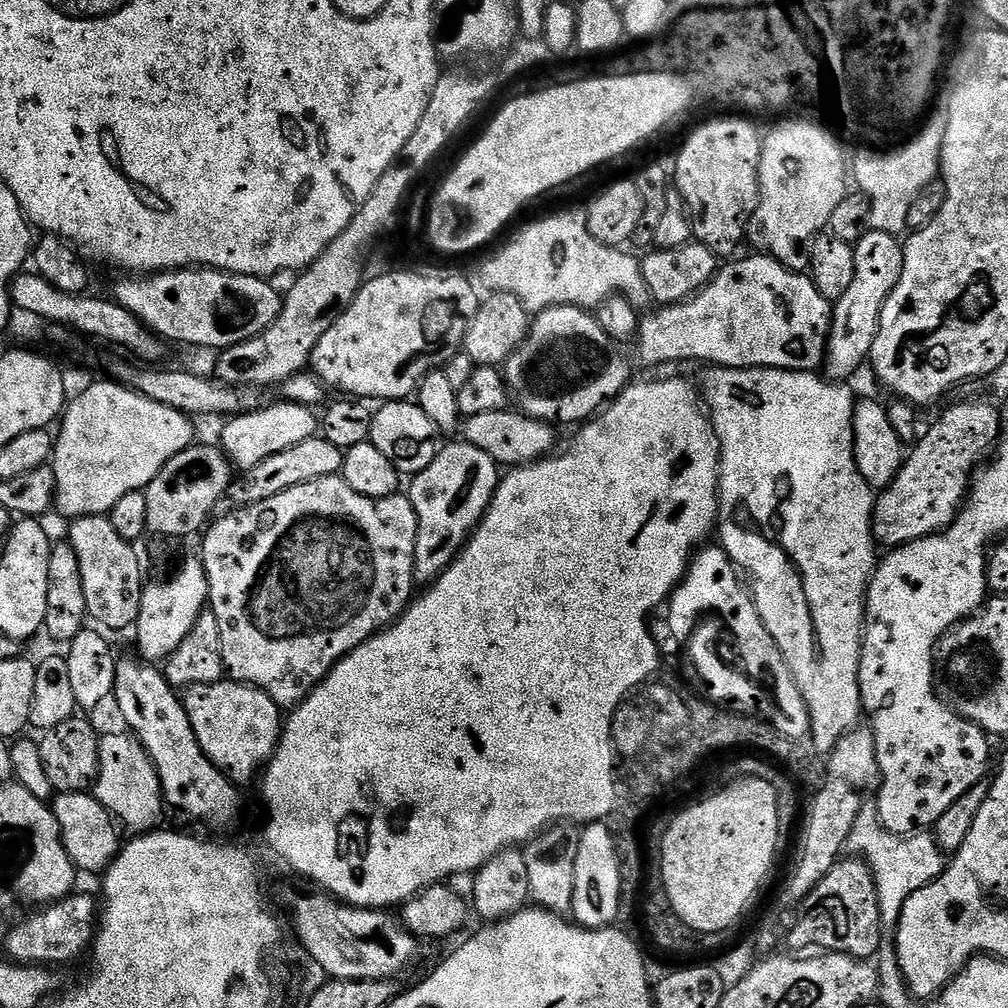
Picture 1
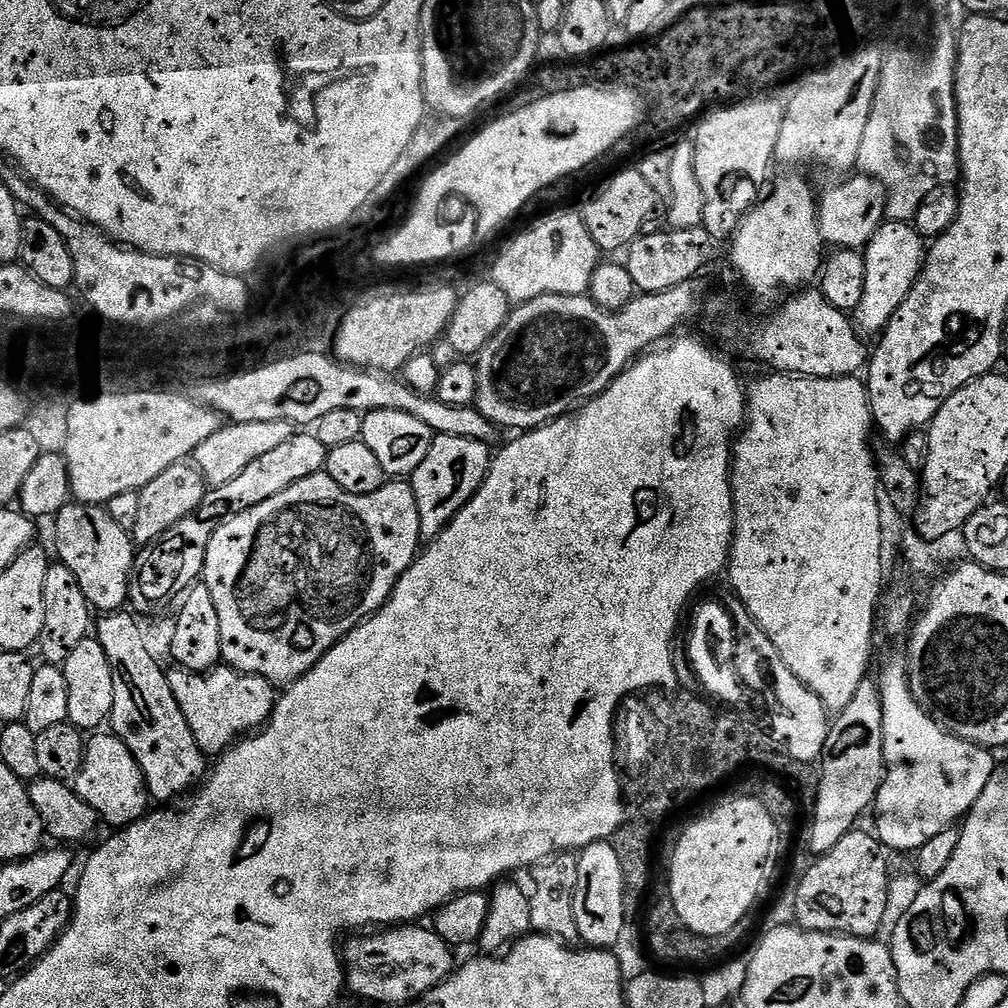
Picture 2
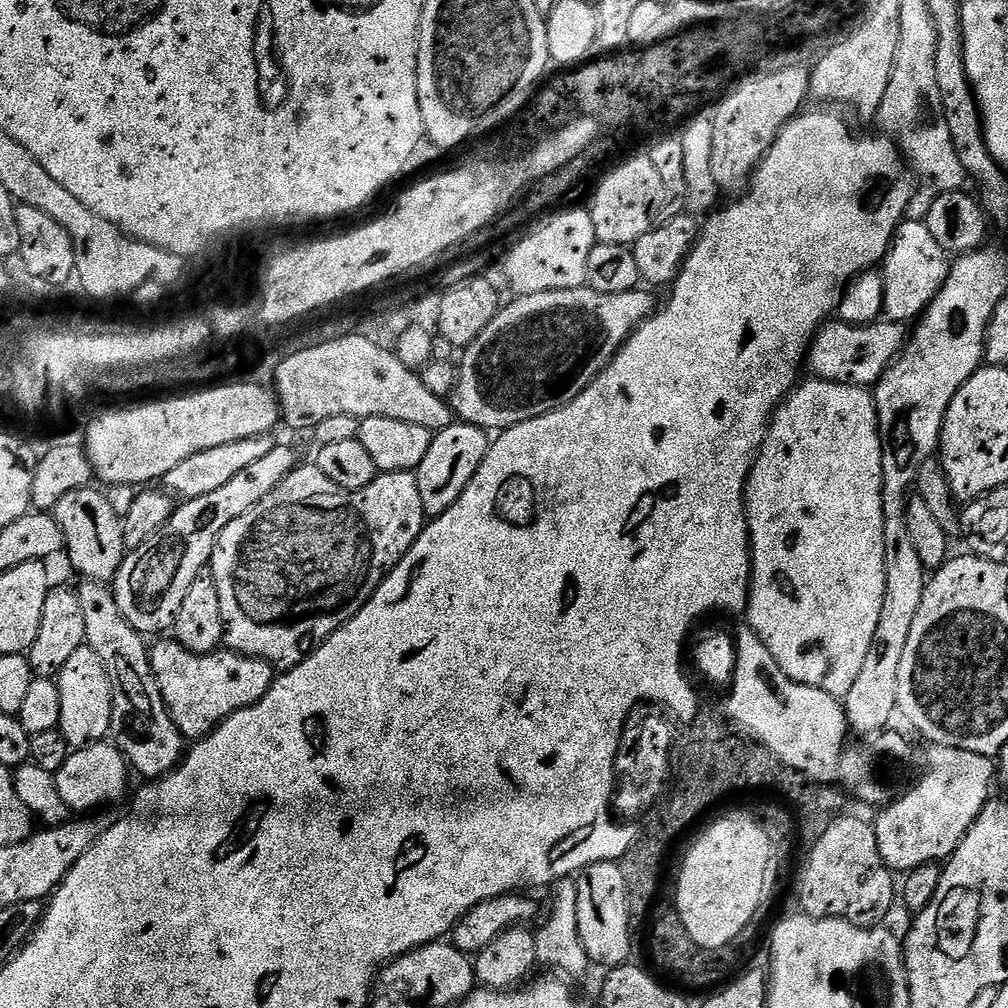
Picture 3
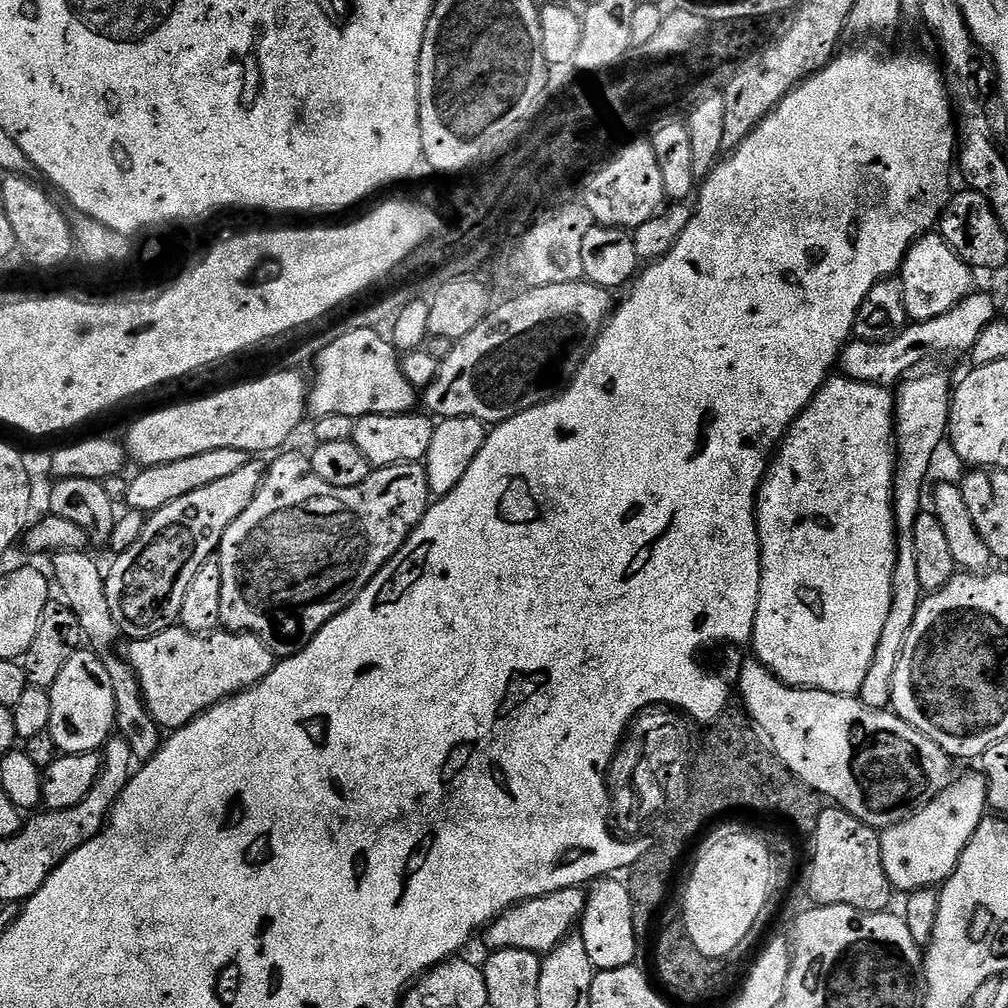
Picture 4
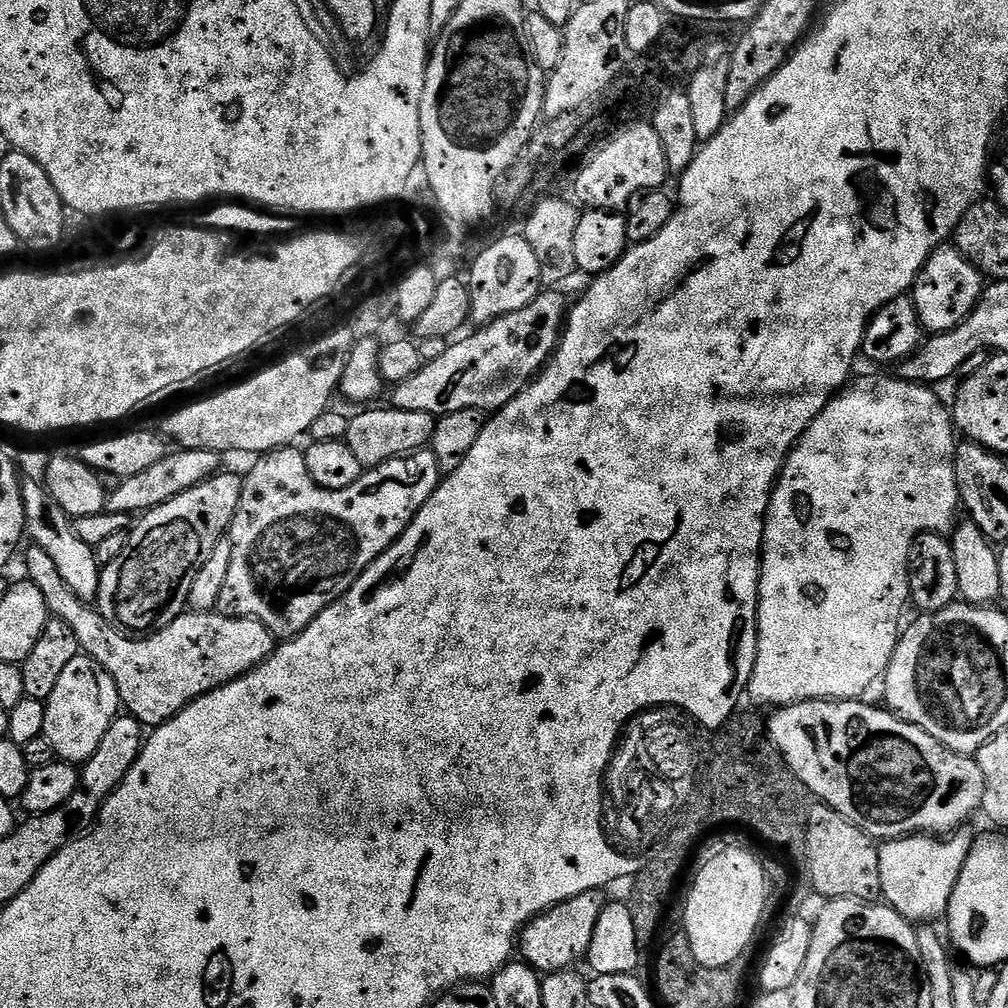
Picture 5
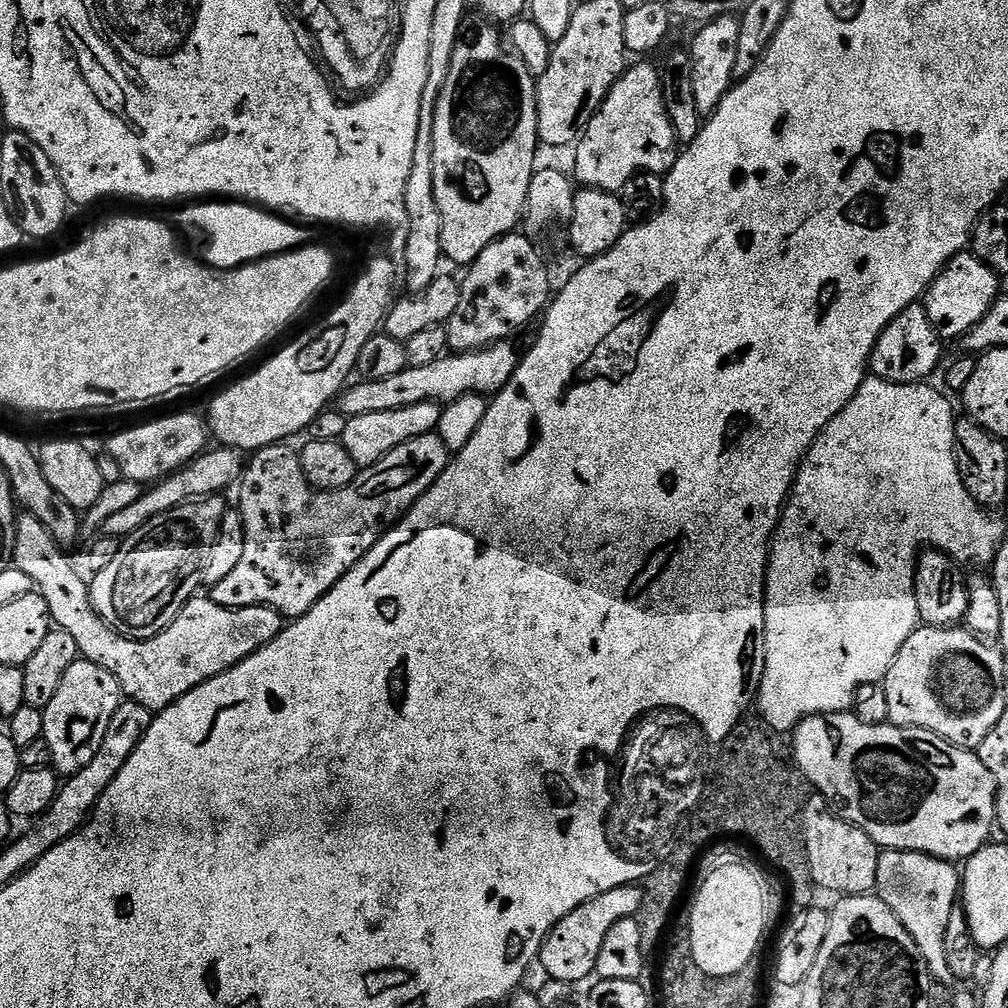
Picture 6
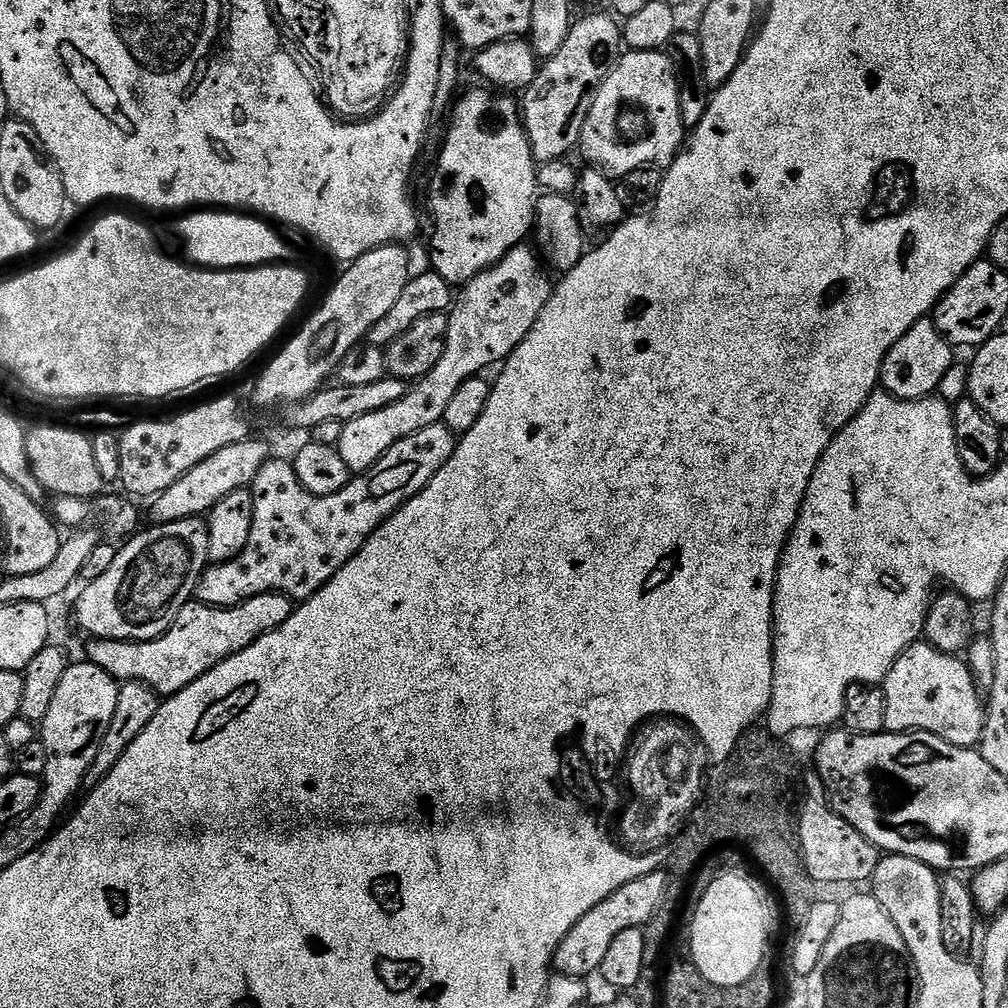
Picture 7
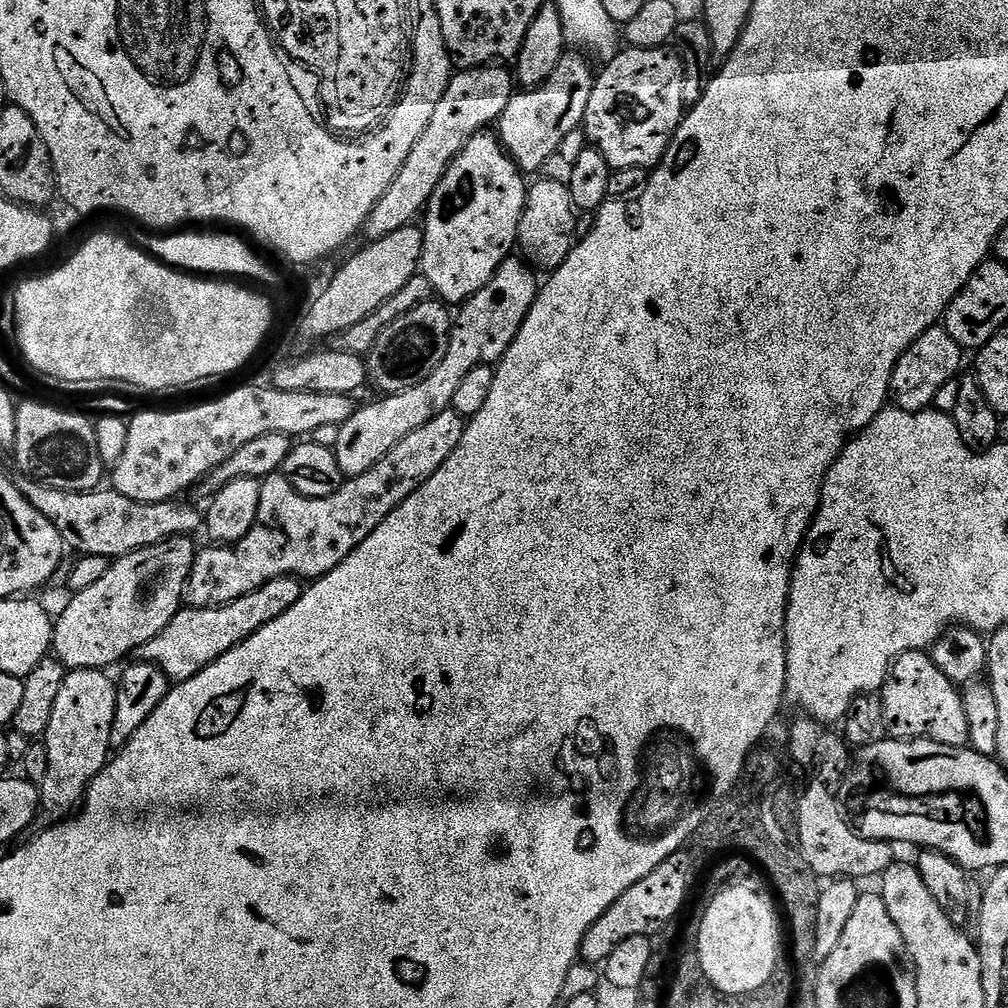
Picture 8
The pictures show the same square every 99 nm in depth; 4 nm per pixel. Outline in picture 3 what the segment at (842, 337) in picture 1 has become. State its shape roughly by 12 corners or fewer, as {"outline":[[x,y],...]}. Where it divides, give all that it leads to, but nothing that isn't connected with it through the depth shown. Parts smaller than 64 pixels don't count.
{"outline":[[905,218],[882,261],[884,311],[904,324],[946,282],[950,256]]}

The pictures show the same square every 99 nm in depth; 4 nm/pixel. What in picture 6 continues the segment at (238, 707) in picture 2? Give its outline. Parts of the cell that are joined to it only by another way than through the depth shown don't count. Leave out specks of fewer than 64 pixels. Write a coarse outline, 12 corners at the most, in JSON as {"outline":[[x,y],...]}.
{"outline":[[24,514],[12,564],[53,625],[162,712],[278,638],[265,604],[196,594],[148,640],[114,631],[67,551]]}

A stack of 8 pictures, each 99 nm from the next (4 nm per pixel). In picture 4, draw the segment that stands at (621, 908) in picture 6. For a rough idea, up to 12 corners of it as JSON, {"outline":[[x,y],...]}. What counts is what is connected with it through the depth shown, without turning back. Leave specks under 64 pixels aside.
{"outline":[[563,888],[507,908],[487,951],[543,957],[573,935],[588,893]]}

